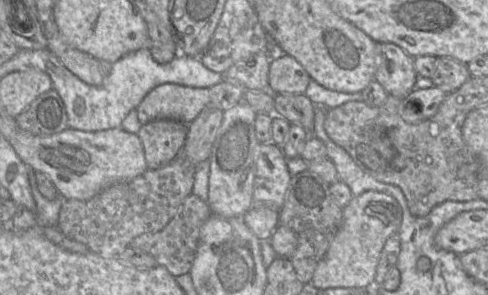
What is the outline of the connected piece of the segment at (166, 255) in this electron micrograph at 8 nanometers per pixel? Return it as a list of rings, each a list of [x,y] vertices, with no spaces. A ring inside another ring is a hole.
[[[191,194],[184,199],[176,214],[162,230],[141,234],[129,246],[152,255],[157,264],[164,266],[174,278],[189,273],[196,256],[200,229],[211,214],[206,202]]]

